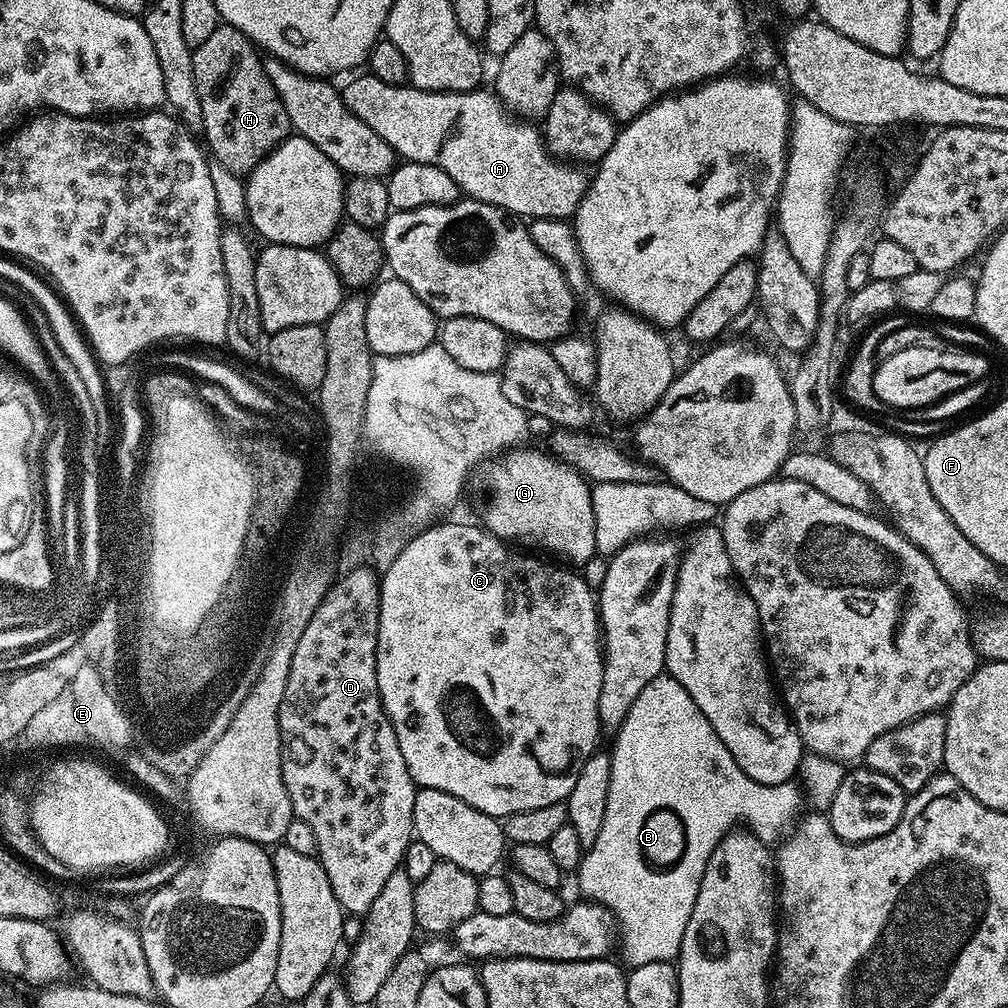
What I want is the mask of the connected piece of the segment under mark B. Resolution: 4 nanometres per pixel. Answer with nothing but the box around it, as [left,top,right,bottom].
[578,674,801,968]

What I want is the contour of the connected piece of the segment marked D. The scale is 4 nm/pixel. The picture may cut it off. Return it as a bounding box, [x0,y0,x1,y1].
[280,566,417,918]

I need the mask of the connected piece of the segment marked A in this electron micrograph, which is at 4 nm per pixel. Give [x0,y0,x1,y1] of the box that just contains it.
[342,74,590,220]

